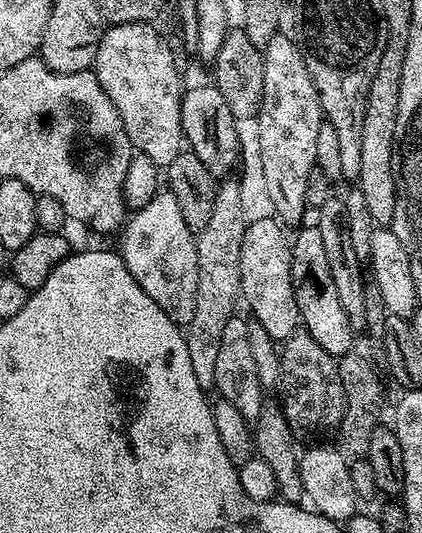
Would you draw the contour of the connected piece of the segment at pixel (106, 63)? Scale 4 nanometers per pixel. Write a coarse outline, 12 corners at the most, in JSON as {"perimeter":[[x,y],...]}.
{"perimeter":[[151,23],[111,24],[94,74],[133,148],[185,146],[182,78]]}

